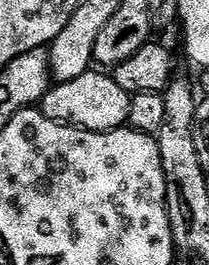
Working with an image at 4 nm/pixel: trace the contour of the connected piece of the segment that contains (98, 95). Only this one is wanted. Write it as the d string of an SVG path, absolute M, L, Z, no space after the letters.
M97 69L70 83L54 82L39 104L39 110L51 121L84 131L118 131L128 124L130 109L131 96L115 85L112 74Z

